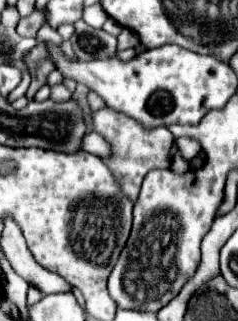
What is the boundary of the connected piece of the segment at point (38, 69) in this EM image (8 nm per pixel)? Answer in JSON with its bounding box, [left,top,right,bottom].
[23,45,53,101]

